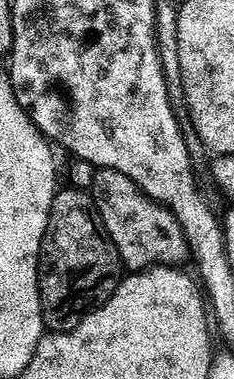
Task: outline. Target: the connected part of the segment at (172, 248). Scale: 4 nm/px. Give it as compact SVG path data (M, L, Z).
M97 169L94 174L91 188L93 207L111 243L115 243L126 270L149 269L153 265L176 266L181 263L177 261L187 257L189 244L185 242L184 231L170 209L152 201L135 182L119 171Z

